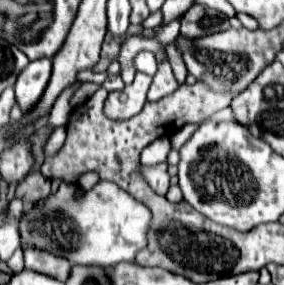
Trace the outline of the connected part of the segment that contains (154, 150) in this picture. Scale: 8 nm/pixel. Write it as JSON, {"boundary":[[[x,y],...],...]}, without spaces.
{"boundary":[[[157,138],[155,142],[151,142],[143,152],[141,152],[141,164],[143,166],[155,166],[167,160],[167,154],[171,150],[169,138]]]}

